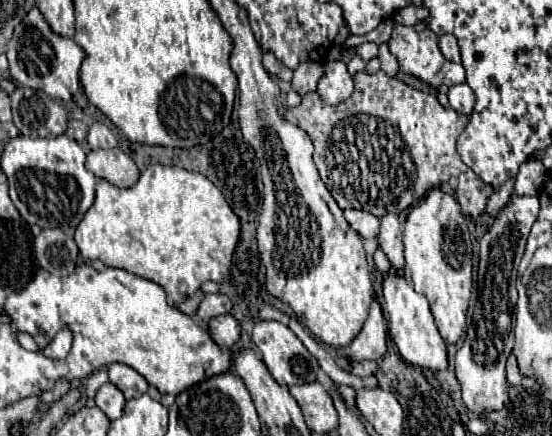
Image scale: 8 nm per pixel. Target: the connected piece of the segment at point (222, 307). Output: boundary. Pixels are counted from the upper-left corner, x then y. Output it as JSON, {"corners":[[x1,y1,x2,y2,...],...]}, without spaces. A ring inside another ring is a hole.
{"corners":[[205,294,199,310,197,310,197,318,203,326,207,326,207,322,215,316,221,316,221,314,229,314,231,310,231,302,225,294]]}

